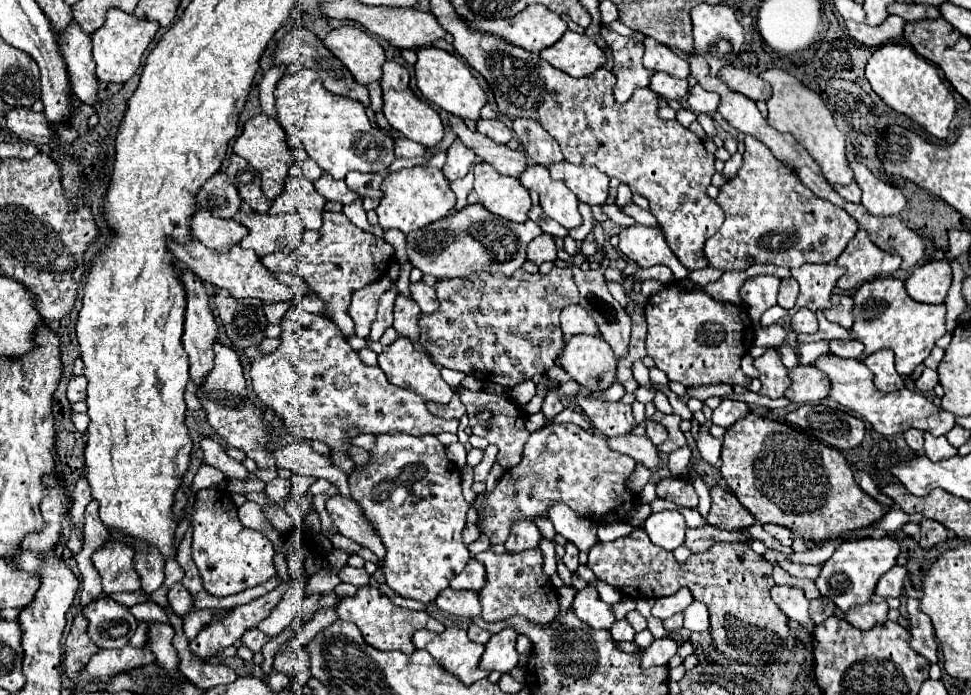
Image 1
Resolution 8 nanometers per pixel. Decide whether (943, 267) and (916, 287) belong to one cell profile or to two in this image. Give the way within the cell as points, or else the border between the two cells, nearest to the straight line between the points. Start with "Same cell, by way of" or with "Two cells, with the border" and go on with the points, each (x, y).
Same cell, by way of (931, 280)

